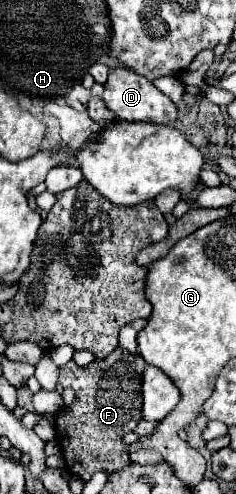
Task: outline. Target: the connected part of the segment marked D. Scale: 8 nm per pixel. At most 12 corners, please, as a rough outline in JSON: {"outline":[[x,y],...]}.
{"outline":[[117,66],[101,98],[119,120],[163,126],[177,106],[151,80]]}

